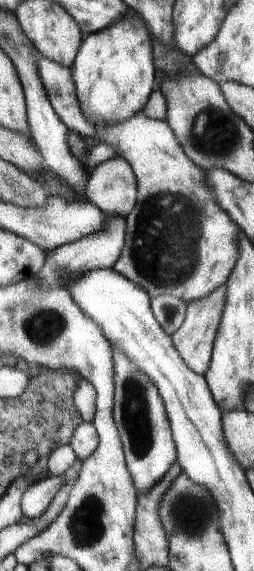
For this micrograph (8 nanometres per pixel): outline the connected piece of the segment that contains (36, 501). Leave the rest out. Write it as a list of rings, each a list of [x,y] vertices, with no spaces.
[[[80,462],[71,467],[64,475],[52,475],[35,483],[29,490],[27,497],[22,502],[22,507],[27,519],[36,521],[41,518],[47,509],[52,505],[55,497],[61,492],[61,489],[69,482],[75,482],[78,479],[82,464]]]

